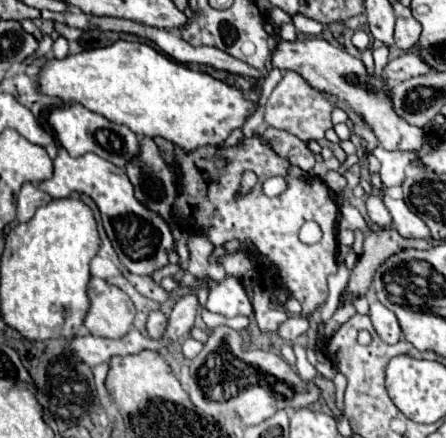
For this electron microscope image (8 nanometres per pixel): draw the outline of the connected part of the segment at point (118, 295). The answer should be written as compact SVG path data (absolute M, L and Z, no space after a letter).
M92 276L88 284L90 310L84 318L84 326L102 338L122 338L134 320L132 300L116 286L102 278Z

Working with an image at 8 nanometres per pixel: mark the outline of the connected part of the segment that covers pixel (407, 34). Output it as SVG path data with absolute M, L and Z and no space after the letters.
M402 8L400 14L396 10L396 32L394 32L394 38L396 38L396 46L404 52L412 50L416 44L418 44L418 36L420 36L420 24L414 20L410 8Z

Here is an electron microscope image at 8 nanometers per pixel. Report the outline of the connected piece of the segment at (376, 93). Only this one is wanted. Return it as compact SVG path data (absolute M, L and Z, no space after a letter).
M308 38L304 42L280 42L272 52L272 64L280 70L296 70L312 88L334 94L338 100L346 102L350 112L362 118L376 134L380 146L386 150L418 150L422 146L424 132L416 128L392 110L392 94L384 76L368 74L364 62L352 54L348 54L342 46L330 44L324 38Z

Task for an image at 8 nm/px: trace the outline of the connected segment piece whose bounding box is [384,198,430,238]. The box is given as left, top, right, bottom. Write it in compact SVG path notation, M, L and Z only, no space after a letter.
M384 198L386 208L392 214L392 226L404 236L404 238L430 238L428 226L424 226L424 220L418 218L408 210L408 206L402 200Z

